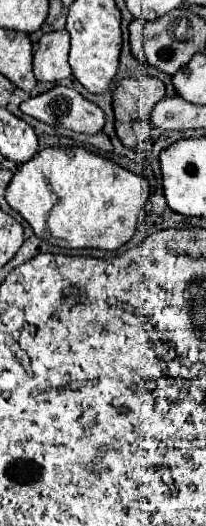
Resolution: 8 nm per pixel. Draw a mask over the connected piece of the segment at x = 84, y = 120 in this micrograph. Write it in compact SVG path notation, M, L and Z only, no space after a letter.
M53 87L51 91L21 103L21 111L47 125L95 135L105 127L105 113L79 91Z

